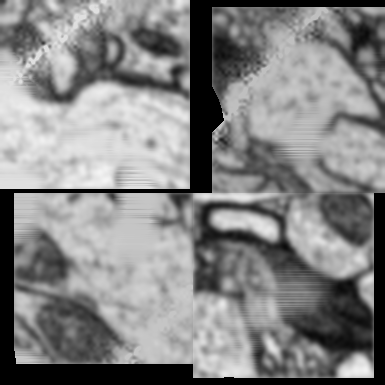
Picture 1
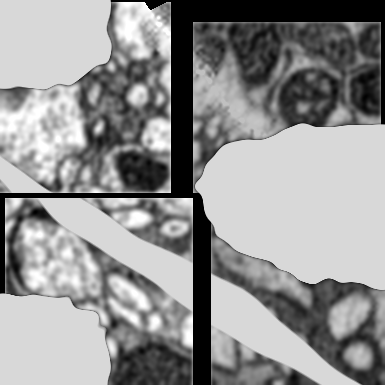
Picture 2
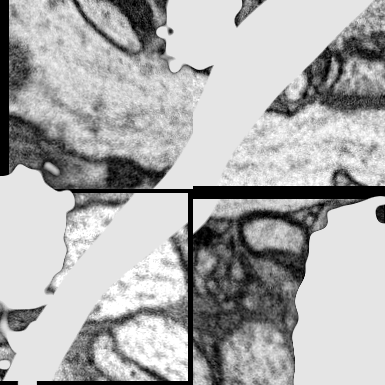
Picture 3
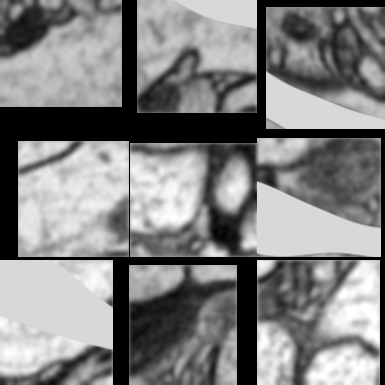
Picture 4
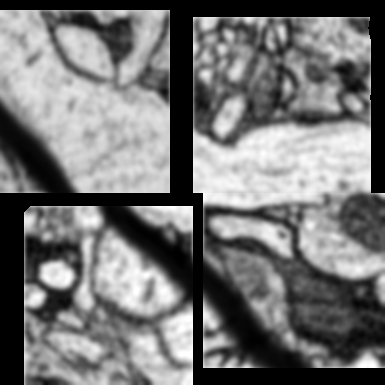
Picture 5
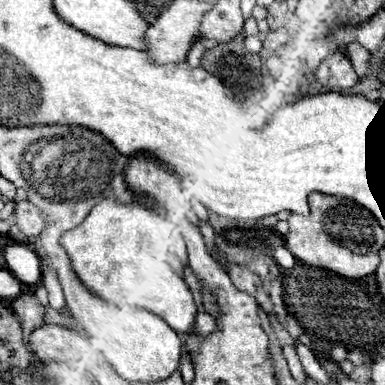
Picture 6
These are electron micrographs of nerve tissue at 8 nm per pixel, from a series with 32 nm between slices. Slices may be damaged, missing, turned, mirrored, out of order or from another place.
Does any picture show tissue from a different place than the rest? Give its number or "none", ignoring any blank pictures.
2

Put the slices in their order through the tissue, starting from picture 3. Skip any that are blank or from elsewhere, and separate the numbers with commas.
3, 4, 1, 5, 6

